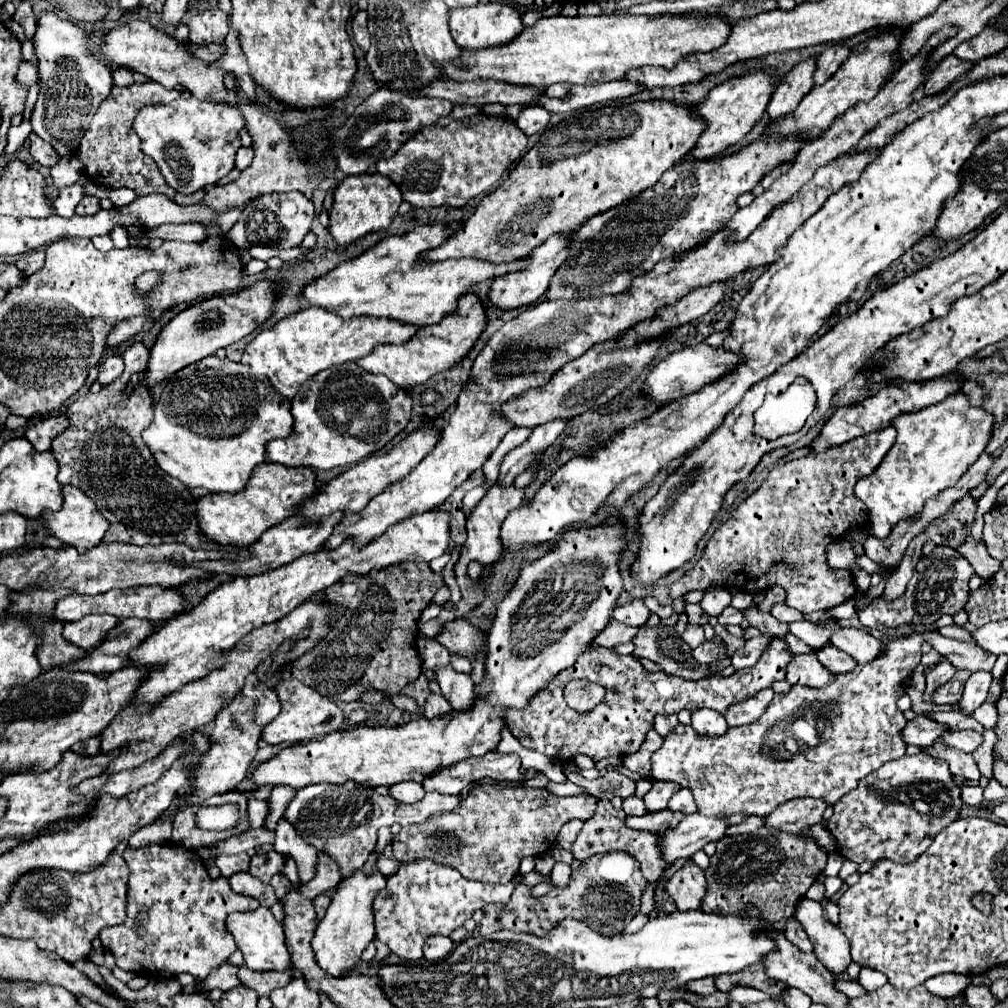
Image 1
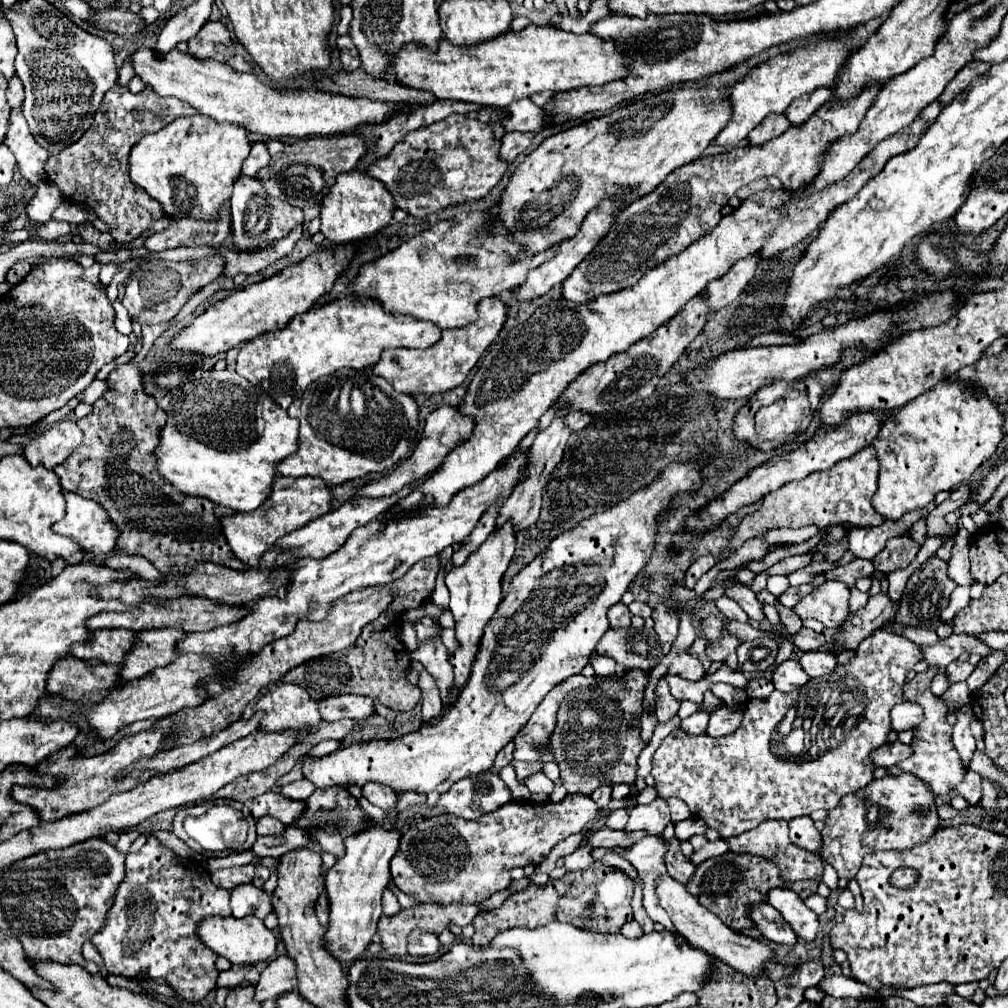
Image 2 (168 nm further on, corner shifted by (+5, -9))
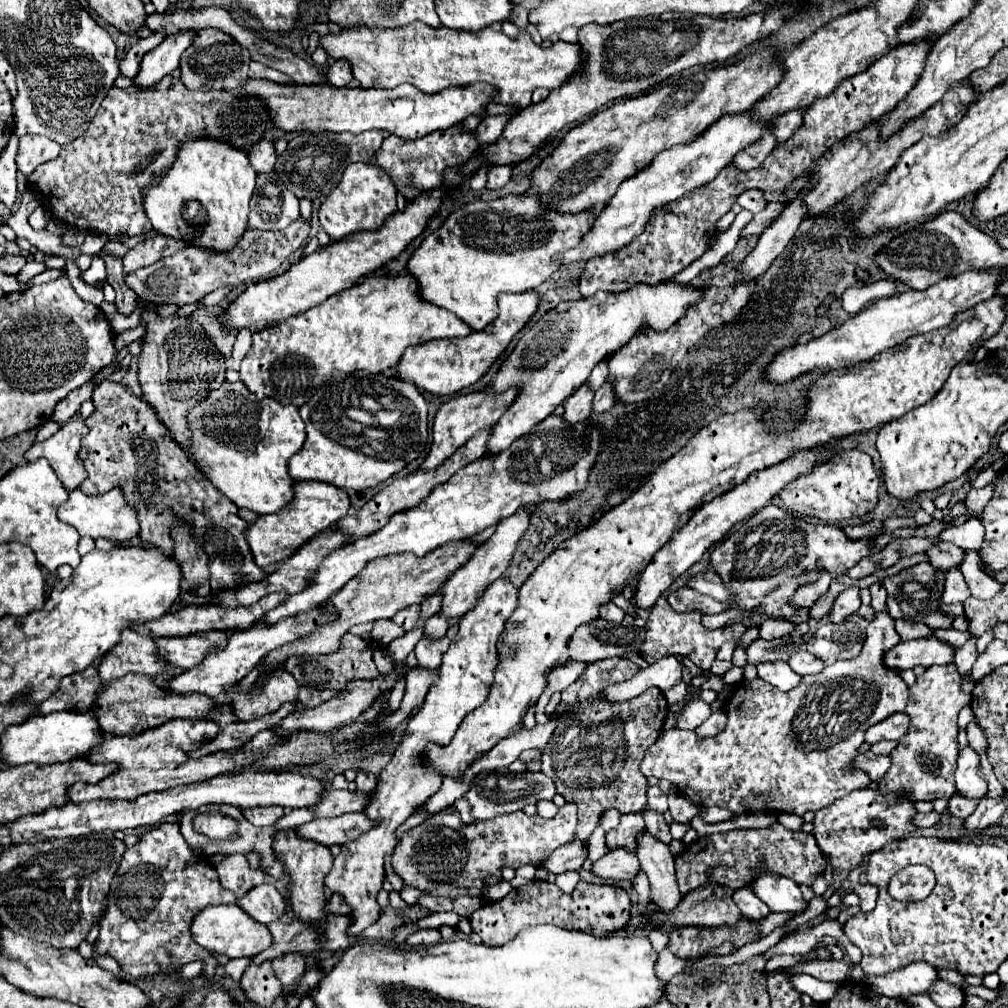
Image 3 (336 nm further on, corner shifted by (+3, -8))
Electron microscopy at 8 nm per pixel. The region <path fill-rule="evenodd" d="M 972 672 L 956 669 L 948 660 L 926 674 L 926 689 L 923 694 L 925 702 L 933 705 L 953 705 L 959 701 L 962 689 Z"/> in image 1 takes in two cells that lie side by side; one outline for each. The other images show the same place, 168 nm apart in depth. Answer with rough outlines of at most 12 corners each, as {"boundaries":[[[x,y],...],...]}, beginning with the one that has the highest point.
{"boundaries":[[[948,660],[926,674],[923,694],[929,702],[933,690],[950,681],[955,665]],[[957,670],[950,681],[933,690],[930,703],[953,705],[972,672]]]}

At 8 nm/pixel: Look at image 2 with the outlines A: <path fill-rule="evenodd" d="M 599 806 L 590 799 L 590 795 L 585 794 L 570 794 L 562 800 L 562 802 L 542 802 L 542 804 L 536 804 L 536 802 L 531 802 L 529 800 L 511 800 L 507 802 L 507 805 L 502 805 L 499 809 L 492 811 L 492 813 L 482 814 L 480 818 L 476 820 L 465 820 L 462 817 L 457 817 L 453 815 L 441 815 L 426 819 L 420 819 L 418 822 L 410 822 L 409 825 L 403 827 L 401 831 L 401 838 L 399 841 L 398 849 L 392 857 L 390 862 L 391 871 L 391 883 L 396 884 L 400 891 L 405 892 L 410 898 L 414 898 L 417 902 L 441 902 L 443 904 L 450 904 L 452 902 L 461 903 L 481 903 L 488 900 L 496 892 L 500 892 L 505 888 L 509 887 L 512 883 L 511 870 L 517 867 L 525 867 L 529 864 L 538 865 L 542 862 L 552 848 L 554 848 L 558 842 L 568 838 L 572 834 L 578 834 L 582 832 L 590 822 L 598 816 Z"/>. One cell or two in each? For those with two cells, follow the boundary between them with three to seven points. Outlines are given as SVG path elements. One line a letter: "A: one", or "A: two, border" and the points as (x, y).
A: one

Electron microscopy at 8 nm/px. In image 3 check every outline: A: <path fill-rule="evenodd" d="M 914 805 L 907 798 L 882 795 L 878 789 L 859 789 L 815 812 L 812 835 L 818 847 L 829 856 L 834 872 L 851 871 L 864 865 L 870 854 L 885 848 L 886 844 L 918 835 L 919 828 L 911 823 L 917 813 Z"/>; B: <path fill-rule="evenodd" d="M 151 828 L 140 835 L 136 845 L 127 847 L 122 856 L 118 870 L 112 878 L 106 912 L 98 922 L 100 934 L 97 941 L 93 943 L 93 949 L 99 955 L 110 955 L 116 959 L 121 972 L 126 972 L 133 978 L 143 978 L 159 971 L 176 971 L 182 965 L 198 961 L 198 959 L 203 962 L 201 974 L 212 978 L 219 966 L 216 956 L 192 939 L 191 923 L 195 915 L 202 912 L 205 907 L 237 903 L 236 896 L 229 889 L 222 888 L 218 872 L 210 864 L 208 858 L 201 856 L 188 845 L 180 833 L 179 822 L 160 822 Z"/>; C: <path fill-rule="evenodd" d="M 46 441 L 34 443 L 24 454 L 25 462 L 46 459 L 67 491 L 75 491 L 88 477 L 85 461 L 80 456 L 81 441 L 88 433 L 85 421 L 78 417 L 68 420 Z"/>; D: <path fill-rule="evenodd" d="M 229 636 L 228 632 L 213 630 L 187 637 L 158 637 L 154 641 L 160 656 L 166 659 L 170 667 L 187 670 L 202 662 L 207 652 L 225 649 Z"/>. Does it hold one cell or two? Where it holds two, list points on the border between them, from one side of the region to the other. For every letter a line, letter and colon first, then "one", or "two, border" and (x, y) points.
A: one
B: one
C: one
D: one

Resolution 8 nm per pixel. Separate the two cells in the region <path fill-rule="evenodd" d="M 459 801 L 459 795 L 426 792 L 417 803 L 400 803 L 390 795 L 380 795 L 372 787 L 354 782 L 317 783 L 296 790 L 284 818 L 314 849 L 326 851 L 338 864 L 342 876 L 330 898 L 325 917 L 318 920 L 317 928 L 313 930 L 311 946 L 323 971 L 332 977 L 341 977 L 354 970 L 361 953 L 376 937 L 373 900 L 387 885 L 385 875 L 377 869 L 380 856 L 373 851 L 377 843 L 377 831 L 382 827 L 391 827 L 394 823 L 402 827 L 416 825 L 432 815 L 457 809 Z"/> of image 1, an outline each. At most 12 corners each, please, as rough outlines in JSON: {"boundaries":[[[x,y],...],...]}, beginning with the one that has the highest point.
{"boundaries":[[[354,782],[296,790],[284,818],[342,877],[377,831],[459,807],[426,792],[406,804]],[[372,851],[341,878],[311,946],[332,977],[354,970],[376,937],[387,885]]]}

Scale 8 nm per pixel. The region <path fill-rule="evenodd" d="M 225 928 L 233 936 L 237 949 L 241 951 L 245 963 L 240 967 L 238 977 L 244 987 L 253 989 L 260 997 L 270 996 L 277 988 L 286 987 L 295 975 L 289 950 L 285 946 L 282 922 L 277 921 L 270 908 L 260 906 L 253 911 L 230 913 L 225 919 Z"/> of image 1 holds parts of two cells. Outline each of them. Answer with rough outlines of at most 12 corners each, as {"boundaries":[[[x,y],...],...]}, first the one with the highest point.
{"boundaries":[[[270,908],[230,913],[225,928],[253,971],[292,967]],[[240,967],[244,987],[260,997],[286,987],[294,968],[282,971],[253,971]]]}

